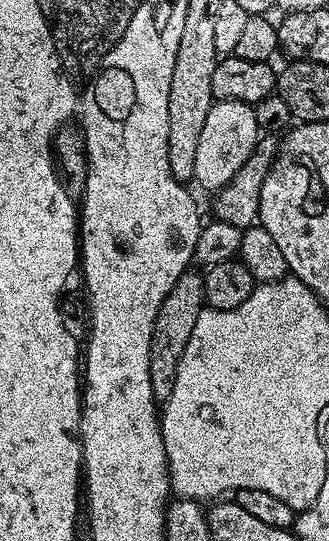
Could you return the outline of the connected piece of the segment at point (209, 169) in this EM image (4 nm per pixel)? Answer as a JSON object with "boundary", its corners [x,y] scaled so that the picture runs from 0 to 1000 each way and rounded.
{"boundary":[[[647,185],[626,227],[614,235],[614,251],[602,255],[602,281],[590,292],[590,335],[620,349],[666,353],[723,323],[736,301],[760,294],[796,240],[778,226],[778,203],[733,187]]]}

